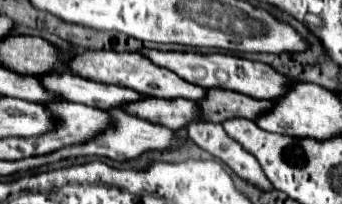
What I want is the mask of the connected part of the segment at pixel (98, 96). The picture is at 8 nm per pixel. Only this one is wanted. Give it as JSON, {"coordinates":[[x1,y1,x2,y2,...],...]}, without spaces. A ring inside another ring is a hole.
{"coordinates":[[65,71,63,75,45,75,41,77,41,81,45,83,45,87,61,91,61,95,65,95,67,101,101,107,101,109,121,109,123,105,145,99,145,95,139,95,133,89,81,79,69,71]]}

